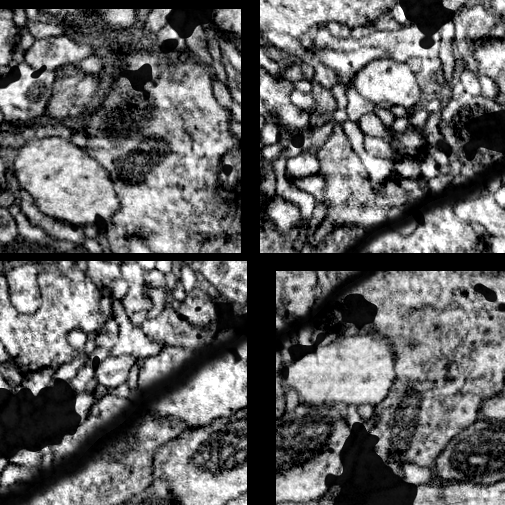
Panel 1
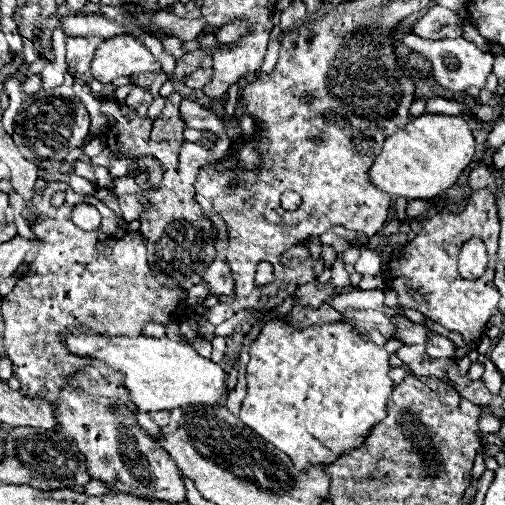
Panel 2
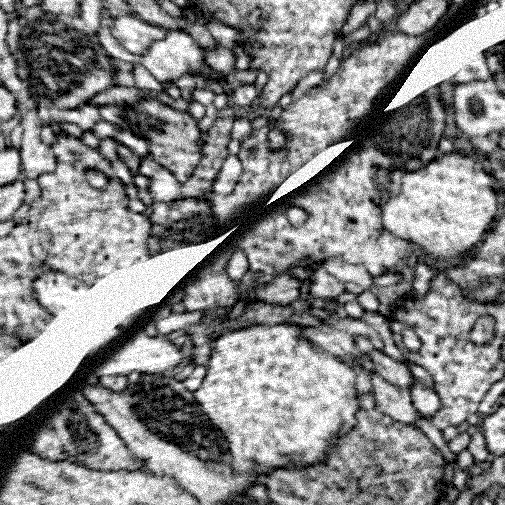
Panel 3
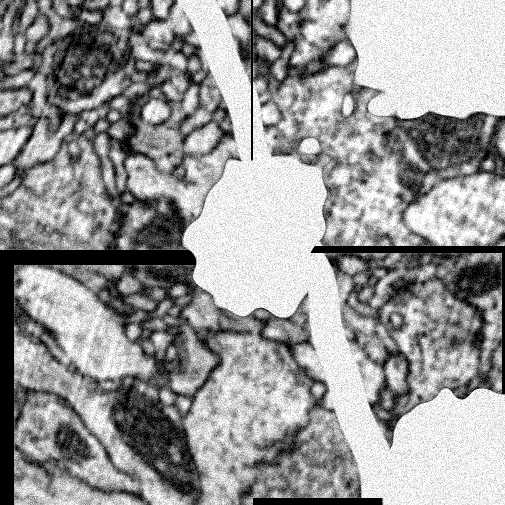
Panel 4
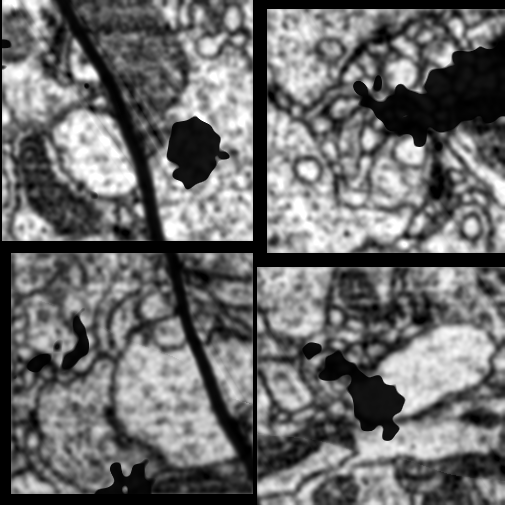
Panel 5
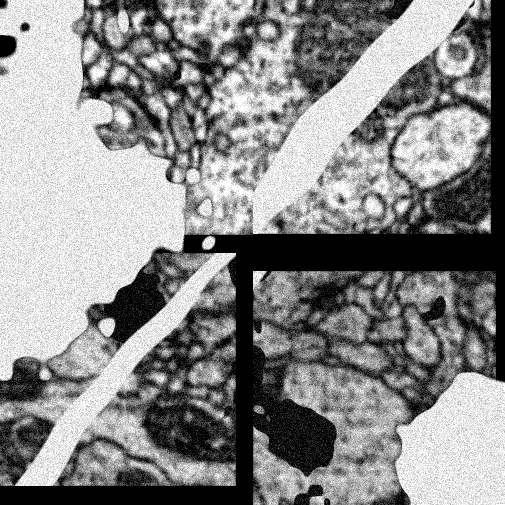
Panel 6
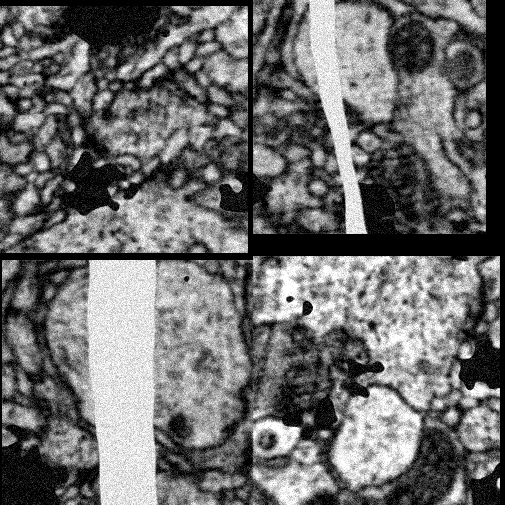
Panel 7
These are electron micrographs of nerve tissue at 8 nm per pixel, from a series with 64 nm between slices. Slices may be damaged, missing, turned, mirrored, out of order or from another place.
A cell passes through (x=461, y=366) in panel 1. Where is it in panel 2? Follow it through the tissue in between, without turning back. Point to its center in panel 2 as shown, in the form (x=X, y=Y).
(x=69, y=286)

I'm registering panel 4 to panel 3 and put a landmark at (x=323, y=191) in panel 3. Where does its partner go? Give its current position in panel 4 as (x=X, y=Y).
(x=352, y=181)

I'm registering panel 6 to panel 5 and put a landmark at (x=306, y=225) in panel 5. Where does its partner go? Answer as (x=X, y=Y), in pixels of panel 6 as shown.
(x=228, y=199)

